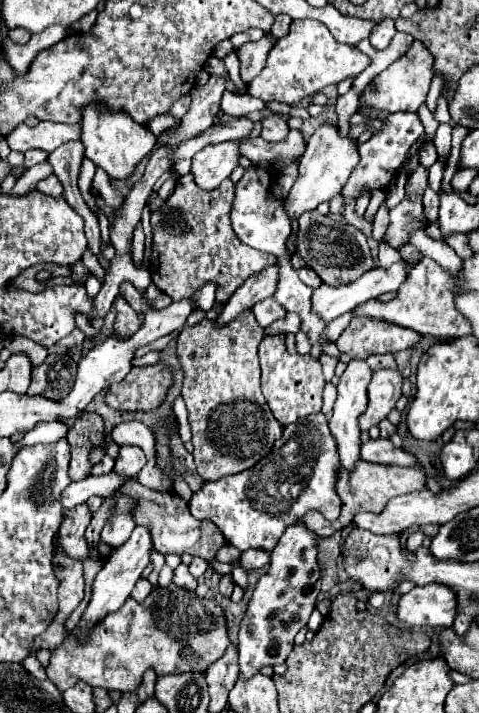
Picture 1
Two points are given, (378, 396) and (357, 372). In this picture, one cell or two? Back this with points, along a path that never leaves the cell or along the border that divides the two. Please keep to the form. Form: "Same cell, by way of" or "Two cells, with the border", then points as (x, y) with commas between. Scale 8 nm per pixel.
Two cells, with the border (362, 432), (359, 429), (358, 420), (360, 420), (360, 416), (367, 410), (368, 407), (368, 386), (371, 382), (373, 371)

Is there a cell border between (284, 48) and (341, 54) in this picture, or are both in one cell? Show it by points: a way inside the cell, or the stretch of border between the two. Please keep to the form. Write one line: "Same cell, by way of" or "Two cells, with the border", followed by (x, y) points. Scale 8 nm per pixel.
Same cell, by way of (335, 67)

